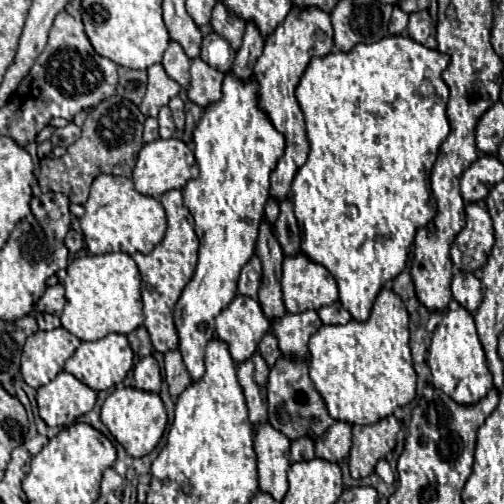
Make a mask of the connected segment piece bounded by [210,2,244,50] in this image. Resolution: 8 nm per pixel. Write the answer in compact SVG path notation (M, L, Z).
M218 2L214 6L214 12L212 12L212 20L210 20L210 26L212 30L222 36L224 40L228 40L228 44L238 50L242 46L242 34L244 34L244 24L242 20L238 20L236 16L230 16L230 12L226 12L224 4Z

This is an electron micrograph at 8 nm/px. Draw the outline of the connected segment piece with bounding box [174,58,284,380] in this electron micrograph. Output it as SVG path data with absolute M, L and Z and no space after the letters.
M200 58L192 60L190 74L188 100L204 108L194 130L194 156L200 176L190 180L182 188L182 194L184 204L194 218L200 252L196 272L176 302L174 324L184 366L192 380L200 380L204 374L204 350L214 338L214 320L234 300L240 270L254 256L258 228L270 196L270 172L284 154L284 136L266 120L266 116L262 116L262 112L258 112L254 78L242 82L232 72L224 78L222 72L210 68Z

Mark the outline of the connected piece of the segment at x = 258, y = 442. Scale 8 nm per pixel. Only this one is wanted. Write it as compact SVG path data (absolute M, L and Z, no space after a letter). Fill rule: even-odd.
M264 424L256 428L254 452L258 458L260 492L280 502L288 490L286 472L290 468L290 440L270 428L270 424Z

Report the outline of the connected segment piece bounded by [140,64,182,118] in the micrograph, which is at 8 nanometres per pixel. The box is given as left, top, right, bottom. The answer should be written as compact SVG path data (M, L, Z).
M160 64L148 68L148 90L140 104L140 112L144 116L158 116L158 110L170 102L170 98L178 96L182 88L174 80L170 80Z

